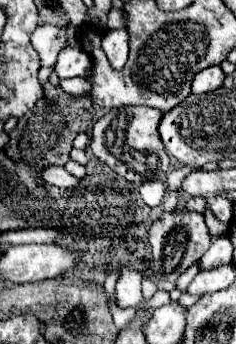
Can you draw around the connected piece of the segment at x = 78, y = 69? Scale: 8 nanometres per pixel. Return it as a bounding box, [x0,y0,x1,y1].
[54,46,90,80]

